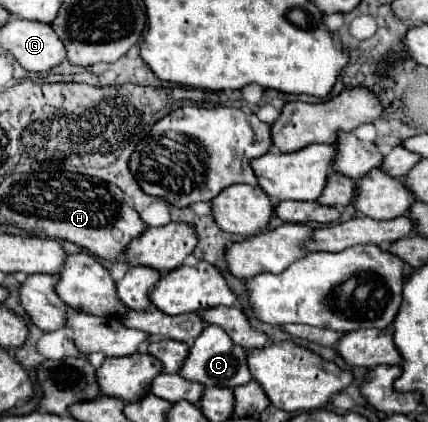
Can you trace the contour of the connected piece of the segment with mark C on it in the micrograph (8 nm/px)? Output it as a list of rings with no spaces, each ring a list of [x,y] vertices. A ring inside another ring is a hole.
[[[211,324],[201,332],[201,336],[191,346],[189,356],[179,374],[187,380],[207,384],[207,388],[213,388],[213,386],[237,388],[237,386],[243,386],[253,380],[253,376],[247,368],[247,350],[239,348],[237,344],[231,344],[231,338],[227,336],[227,332],[223,332],[223,328],[215,328]]]

